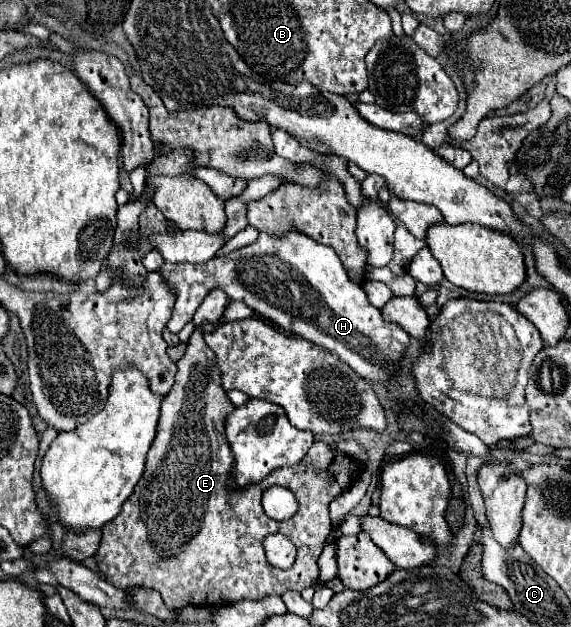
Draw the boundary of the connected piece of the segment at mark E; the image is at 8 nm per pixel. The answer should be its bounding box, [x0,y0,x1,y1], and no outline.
[95,327,363,609]

